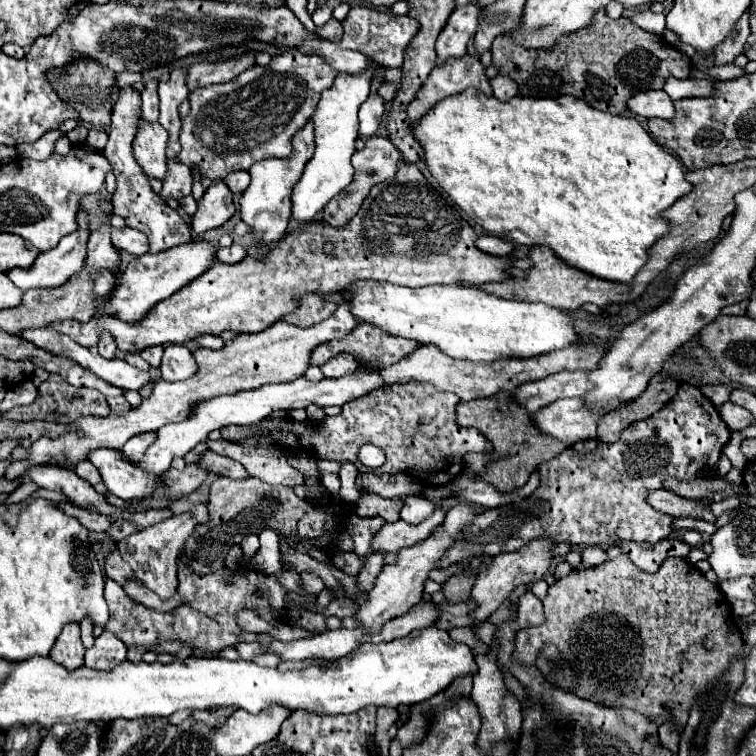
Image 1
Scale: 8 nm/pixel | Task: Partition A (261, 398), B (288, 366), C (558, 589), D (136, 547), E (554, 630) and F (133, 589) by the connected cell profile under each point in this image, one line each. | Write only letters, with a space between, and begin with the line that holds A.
A
B
C E
D
F

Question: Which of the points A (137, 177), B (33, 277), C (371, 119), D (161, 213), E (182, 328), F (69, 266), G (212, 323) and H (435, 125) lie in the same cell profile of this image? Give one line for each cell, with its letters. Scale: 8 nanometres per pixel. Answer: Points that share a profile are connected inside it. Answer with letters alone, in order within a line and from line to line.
A D
B F
C
E G
H

